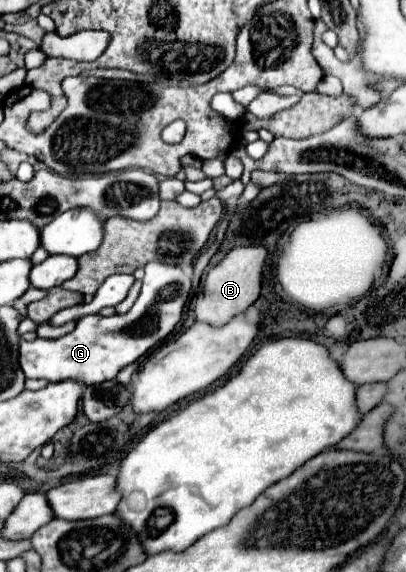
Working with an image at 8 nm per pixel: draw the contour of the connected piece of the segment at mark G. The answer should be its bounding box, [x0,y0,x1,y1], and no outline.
[19,262,193,386]

